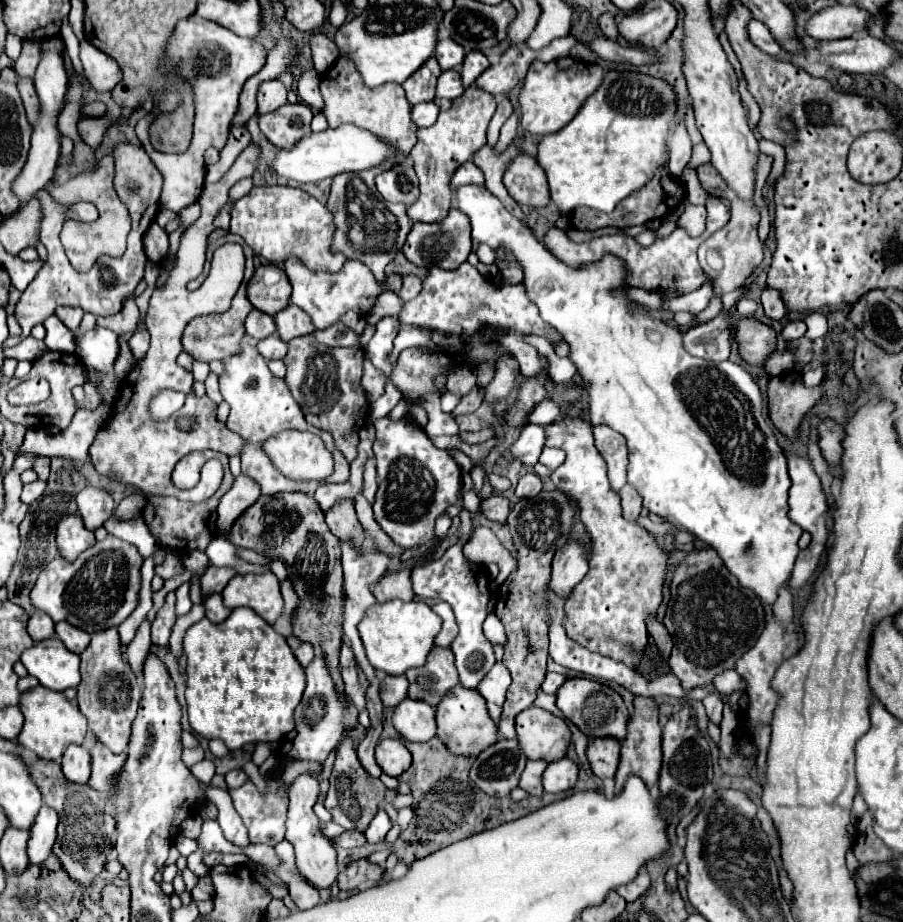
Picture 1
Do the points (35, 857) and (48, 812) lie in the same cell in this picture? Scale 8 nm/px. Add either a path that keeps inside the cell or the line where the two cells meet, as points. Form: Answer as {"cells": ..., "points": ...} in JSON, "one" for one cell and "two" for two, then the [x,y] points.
{"cells":"one","points":[[41,834]]}

